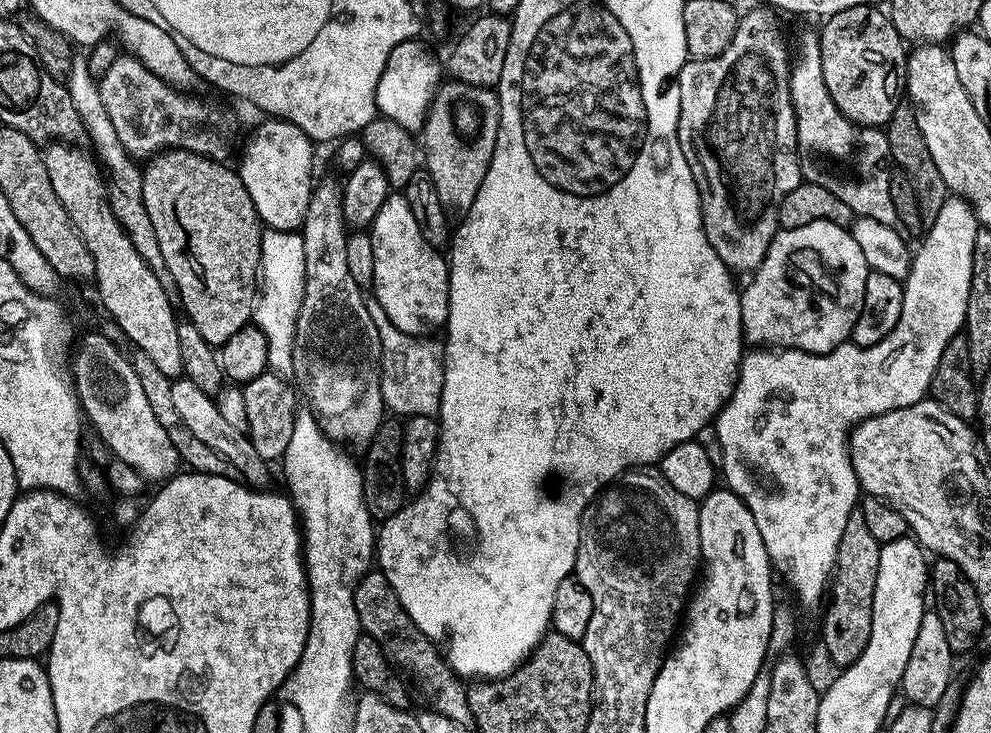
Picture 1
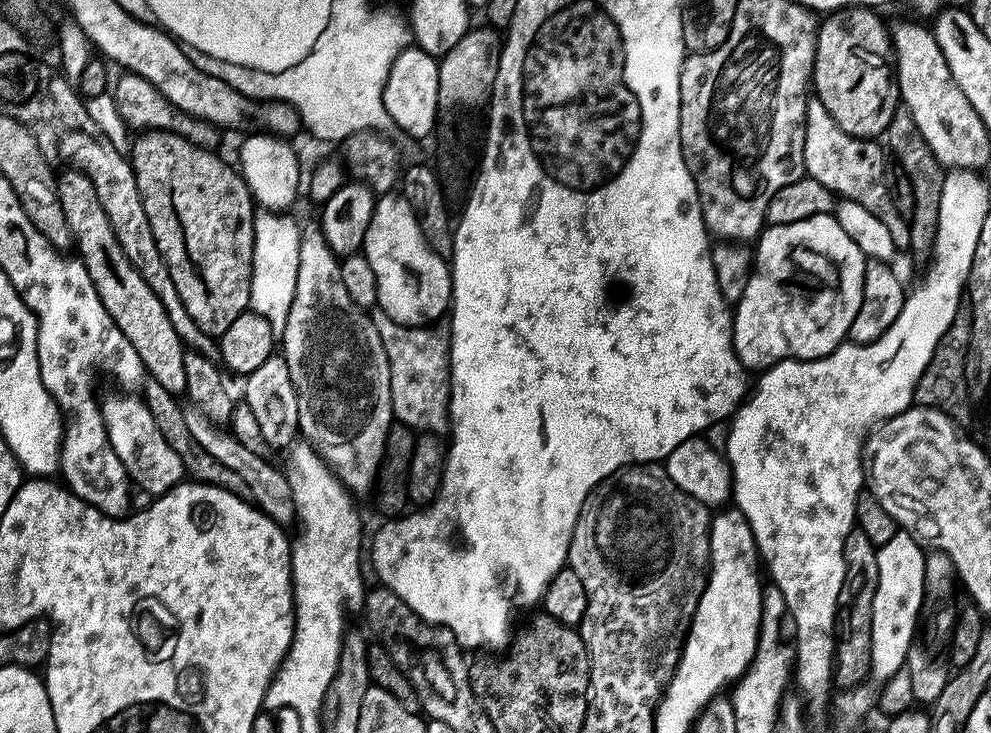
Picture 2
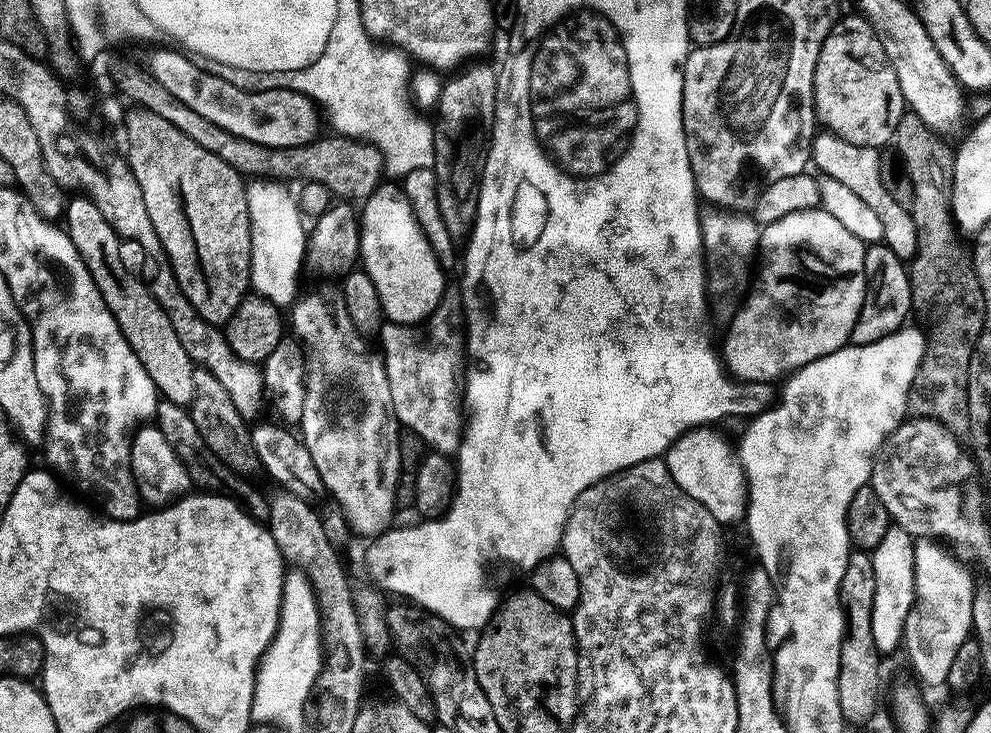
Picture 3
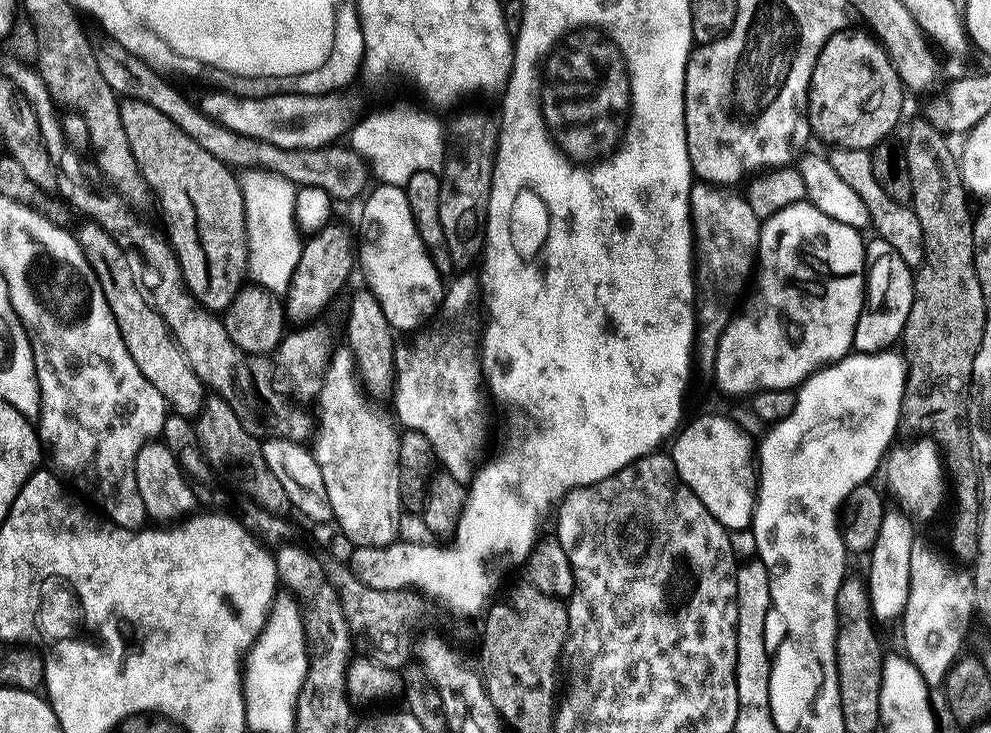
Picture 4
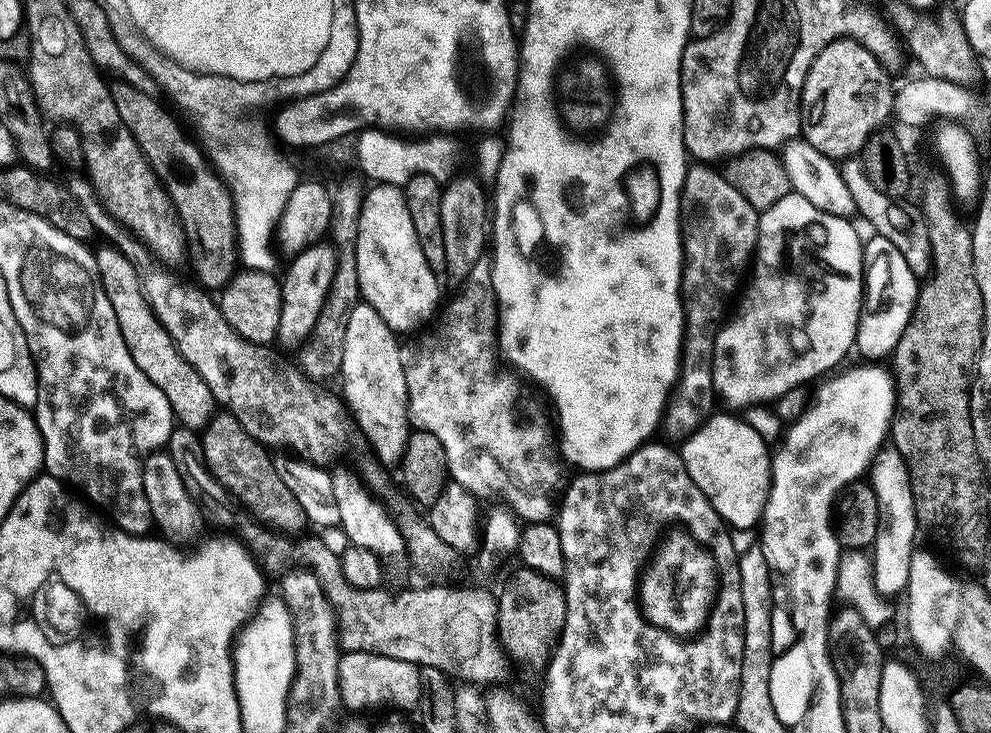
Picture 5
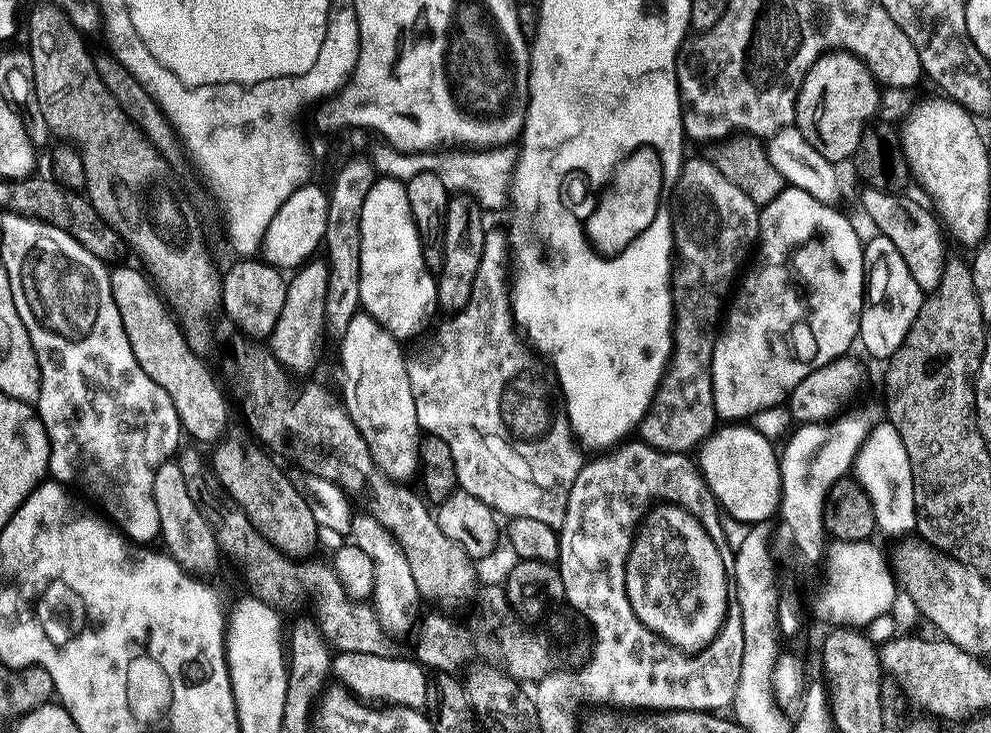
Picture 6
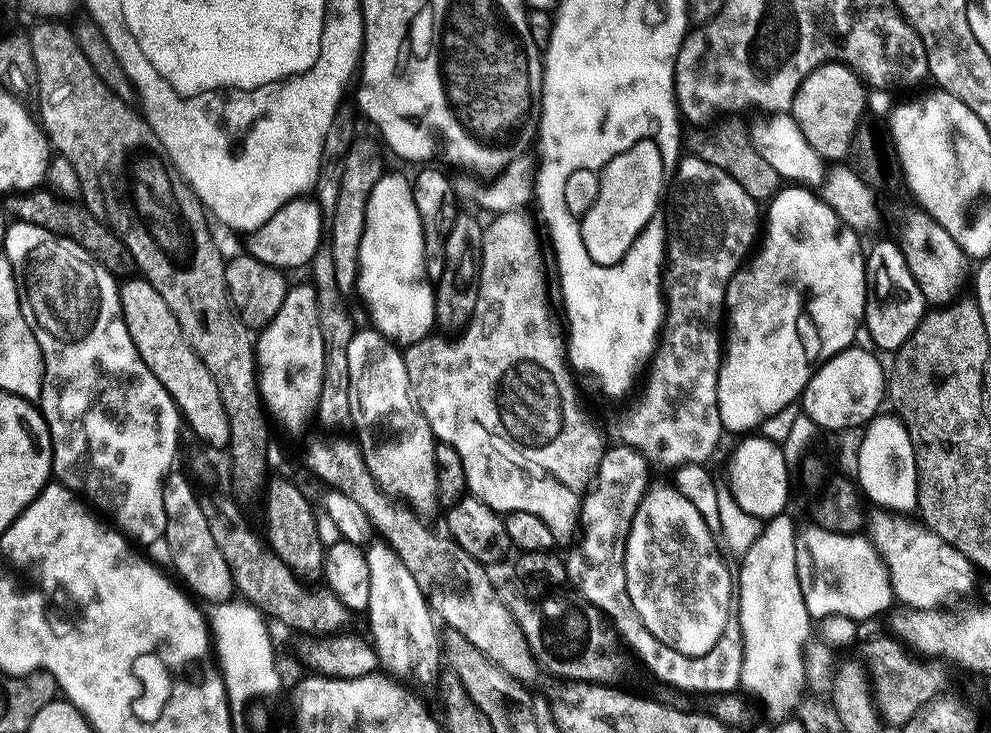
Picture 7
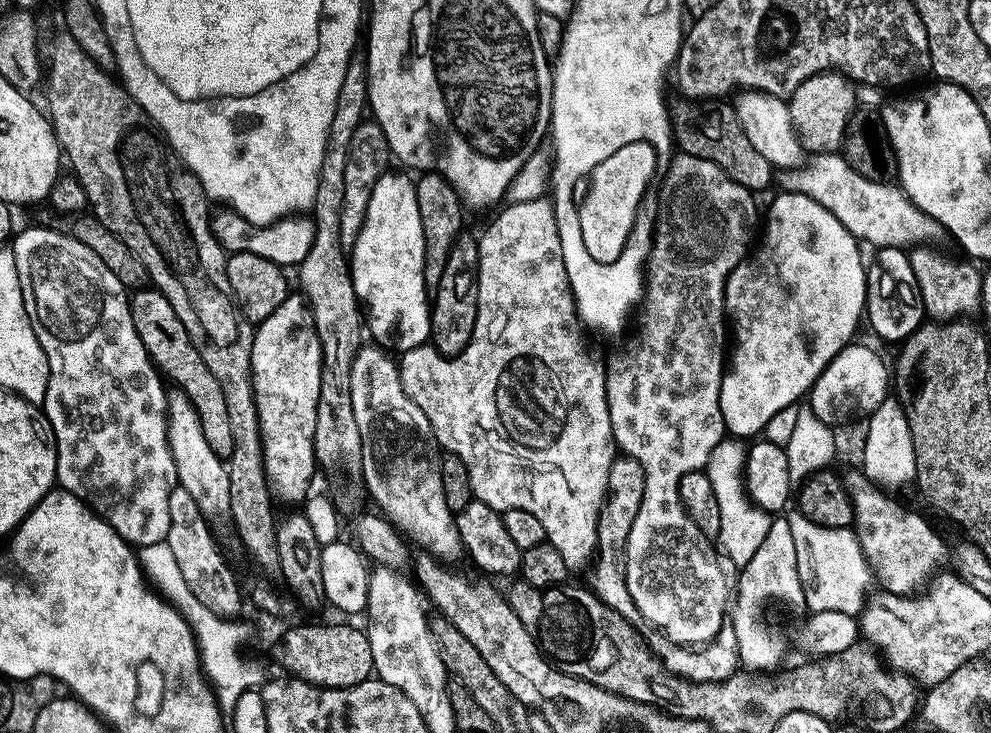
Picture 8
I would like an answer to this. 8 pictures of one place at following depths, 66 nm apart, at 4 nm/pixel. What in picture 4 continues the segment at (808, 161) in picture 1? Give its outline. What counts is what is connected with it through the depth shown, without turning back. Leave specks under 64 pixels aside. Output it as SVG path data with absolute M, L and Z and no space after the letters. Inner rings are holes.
M833 147L829 152L832 153L827 153L826 159L832 164L838 178L842 178L842 182L846 182L846 186L850 186L850 190L854 190L854 194L858 194L862 202L866 202L871 227L873 229L876 227L875 235L890 242L890 246L894 246L902 262L906 262L909 268L913 270L919 268L921 261L924 260L922 226L918 226L918 218L912 213L909 205L894 202L894 198L890 198L890 194L886 194L882 186L878 186L878 178L874 178L871 155L862 148Z

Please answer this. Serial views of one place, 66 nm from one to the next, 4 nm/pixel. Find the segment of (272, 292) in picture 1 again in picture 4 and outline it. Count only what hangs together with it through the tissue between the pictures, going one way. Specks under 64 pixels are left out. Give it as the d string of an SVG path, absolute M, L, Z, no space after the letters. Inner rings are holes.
M248 170L239 177L244 195L244 213L248 231L248 270L259 287L277 294L287 293L302 247L297 229L295 198L297 185L286 178L263 170Z

